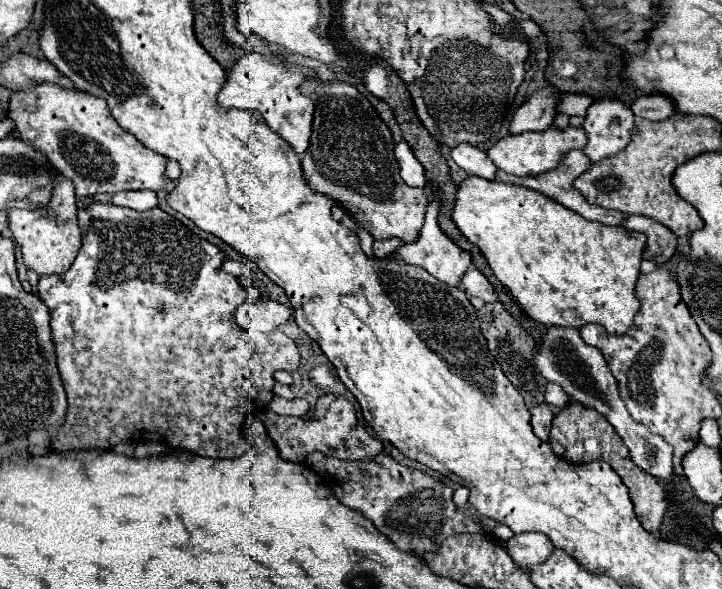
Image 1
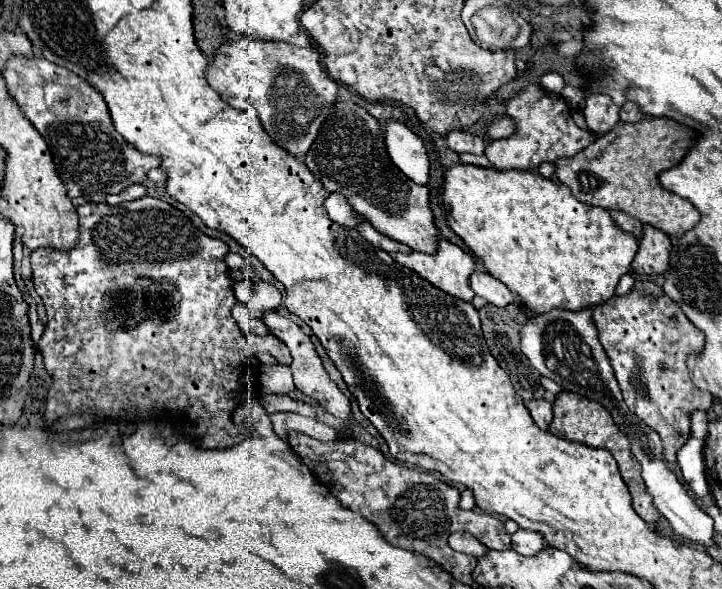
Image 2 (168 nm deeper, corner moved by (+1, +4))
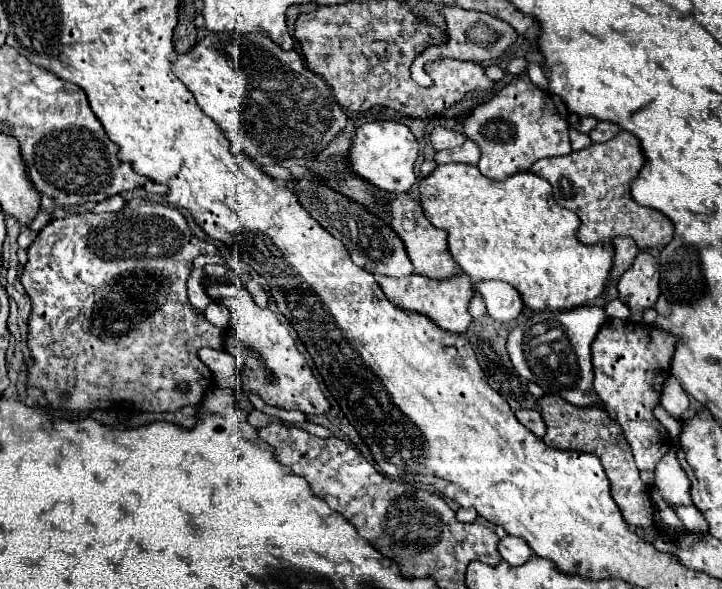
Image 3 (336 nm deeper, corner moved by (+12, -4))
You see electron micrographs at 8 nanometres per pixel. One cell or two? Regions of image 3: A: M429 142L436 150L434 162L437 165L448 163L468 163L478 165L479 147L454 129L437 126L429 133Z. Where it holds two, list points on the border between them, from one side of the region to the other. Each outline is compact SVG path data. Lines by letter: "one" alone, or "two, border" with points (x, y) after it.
A: two, border (467, 139), (455, 147), (436, 151)

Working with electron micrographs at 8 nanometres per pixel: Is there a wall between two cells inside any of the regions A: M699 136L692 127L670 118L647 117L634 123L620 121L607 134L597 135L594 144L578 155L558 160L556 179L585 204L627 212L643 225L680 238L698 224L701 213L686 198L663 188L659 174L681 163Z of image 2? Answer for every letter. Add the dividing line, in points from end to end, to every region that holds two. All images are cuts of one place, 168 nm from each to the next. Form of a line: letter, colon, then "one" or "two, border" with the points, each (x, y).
A: one

